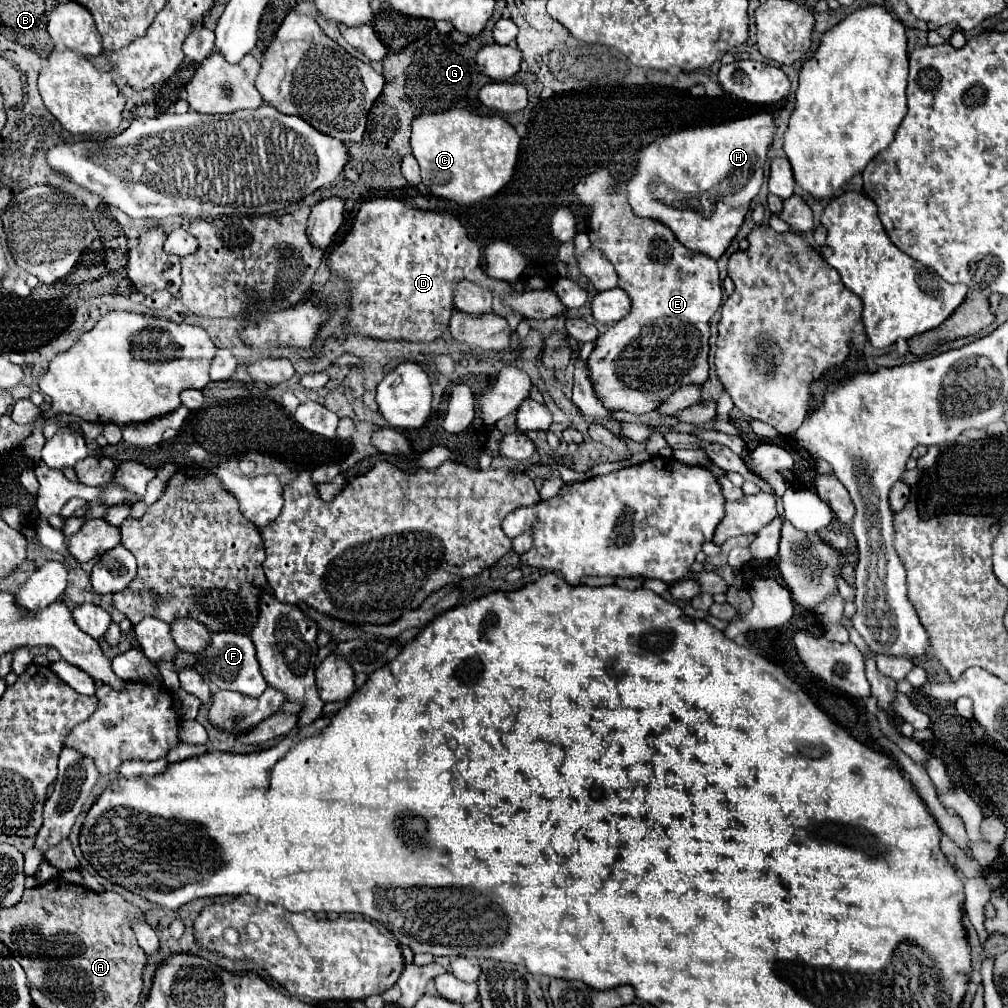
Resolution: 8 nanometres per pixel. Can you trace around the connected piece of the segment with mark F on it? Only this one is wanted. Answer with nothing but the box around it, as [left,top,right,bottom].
[174,632,268,696]

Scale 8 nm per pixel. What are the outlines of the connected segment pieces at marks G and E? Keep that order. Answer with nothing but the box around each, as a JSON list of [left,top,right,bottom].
[[342,10,488,212],[576,170,722,414]]

